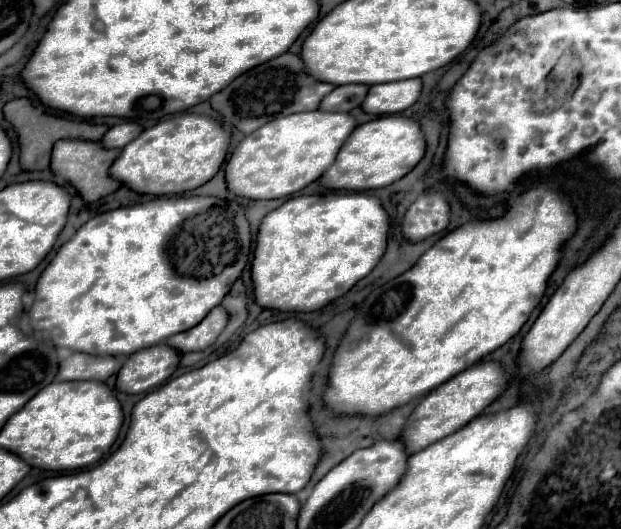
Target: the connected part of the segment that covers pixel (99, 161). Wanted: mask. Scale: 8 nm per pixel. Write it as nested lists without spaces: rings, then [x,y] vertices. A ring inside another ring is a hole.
[[[60,140],[52,148],[50,170],[58,178],[66,178],[66,182],[74,184],[74,188],[78,190],[78,194],[82,196],[84,202],[90,202],[90,198],[94,198],[94,202],[96,202],[96,200],[100,200],[100,198],[104,198],[120,188],[120,184],[108,176],[108,168],[116,160],[118,154],[120,154],[120,150],[102,150],[98,142]]]

